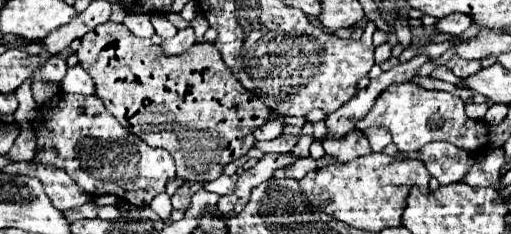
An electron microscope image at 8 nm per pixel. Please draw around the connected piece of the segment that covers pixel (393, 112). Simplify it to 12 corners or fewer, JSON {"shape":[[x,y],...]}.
{"shape":[[391,84],[357,124],[401,152],[451,142],[477,152],[489,126],[459,96]]}

